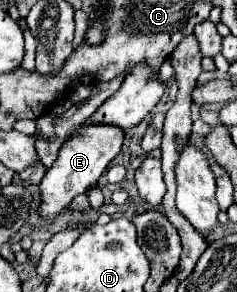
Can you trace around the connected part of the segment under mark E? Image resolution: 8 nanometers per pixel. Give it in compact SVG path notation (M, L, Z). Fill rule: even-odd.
M90 124L82 130L78 130L76 136L68 138L50 170L46 170L42 182L40 182L40 194L42 194L42 204L40 204L40 216L42 218L54 218L58 216L64 208L68 208L70 200L82 192L86 192L90 186L98 182L102 172L108 168L108 164L118 156L122 140L124 140L124 130L112 124Z

